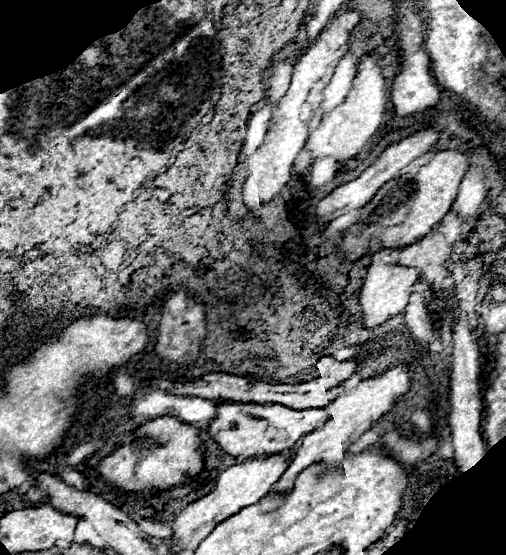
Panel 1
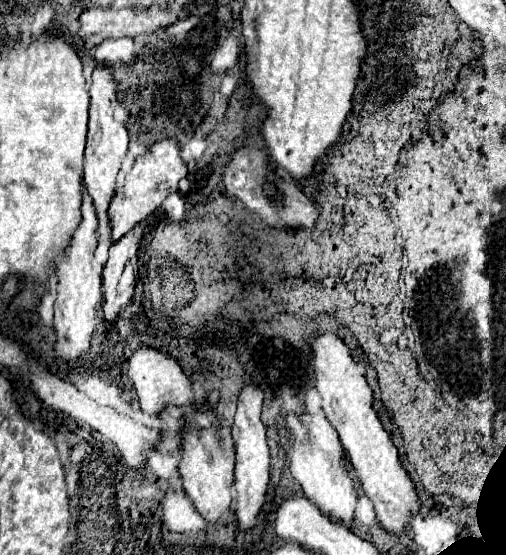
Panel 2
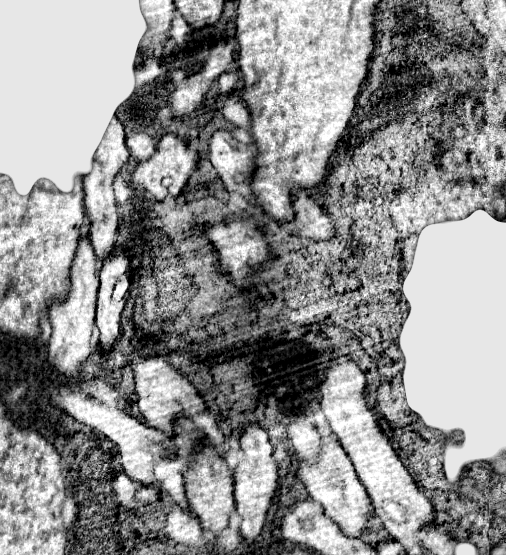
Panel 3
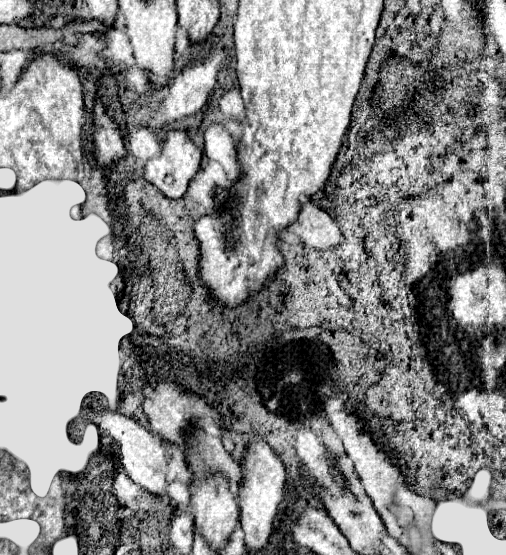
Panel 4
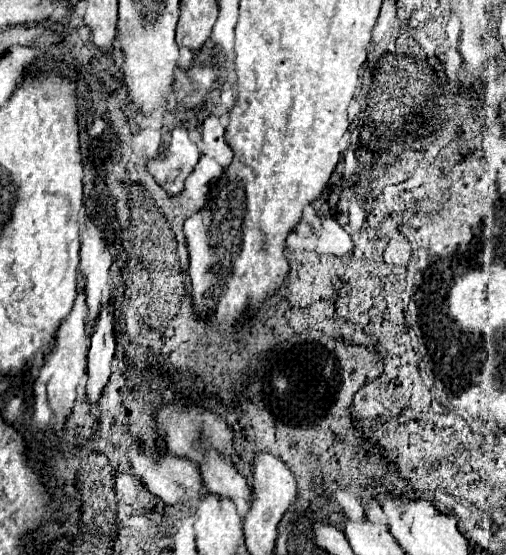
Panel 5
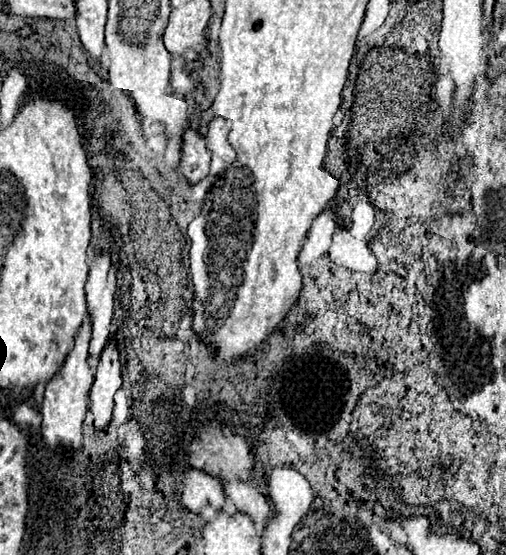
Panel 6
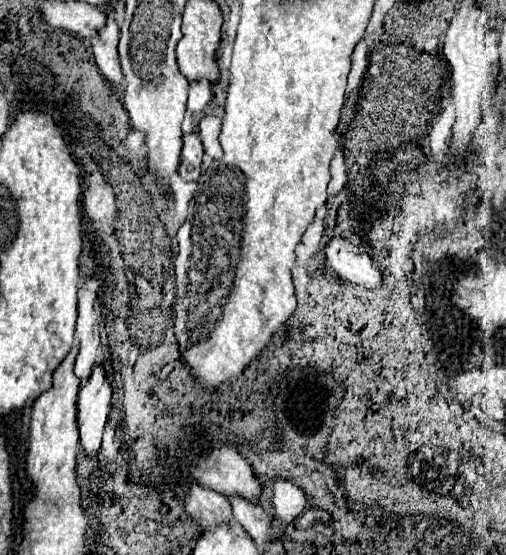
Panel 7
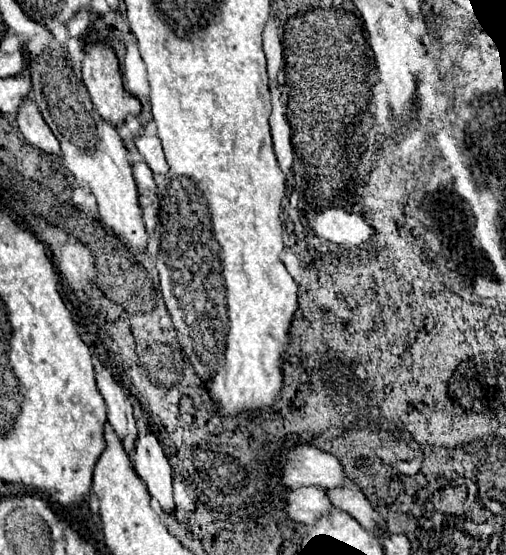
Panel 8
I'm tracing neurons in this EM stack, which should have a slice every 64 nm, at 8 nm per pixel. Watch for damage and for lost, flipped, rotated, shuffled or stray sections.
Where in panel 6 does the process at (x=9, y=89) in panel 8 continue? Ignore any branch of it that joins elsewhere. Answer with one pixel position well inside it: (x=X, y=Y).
(x=42, y=3)

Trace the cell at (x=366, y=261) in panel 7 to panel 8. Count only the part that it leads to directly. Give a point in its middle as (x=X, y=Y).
(x=340, y=227)

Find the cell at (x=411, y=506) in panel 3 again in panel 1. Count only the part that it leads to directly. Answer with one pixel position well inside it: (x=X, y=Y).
(x=266, y=171)

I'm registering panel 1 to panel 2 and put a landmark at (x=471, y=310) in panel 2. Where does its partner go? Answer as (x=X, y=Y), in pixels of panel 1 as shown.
(x=143, y=95)

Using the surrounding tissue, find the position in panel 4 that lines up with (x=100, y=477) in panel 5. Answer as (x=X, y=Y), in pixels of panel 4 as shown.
(x=100, y=477)

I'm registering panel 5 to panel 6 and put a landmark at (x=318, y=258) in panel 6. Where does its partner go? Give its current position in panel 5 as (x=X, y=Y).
(x=308, y=254)

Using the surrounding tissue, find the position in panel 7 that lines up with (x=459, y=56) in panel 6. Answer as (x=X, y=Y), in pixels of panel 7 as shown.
(x=466, y=52)

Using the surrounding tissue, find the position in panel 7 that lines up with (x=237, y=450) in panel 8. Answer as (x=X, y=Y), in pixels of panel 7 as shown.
(x=175, y=439)

